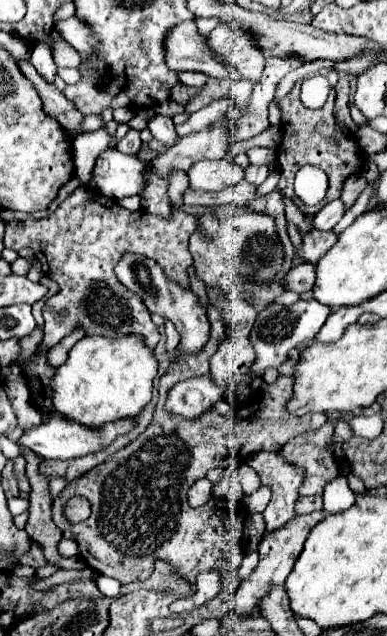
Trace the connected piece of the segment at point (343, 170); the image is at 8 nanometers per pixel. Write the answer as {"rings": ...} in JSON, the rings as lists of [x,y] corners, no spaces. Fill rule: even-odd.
{"rings":[[[326,69],[324,77],[330,82],[330,95],[328,95],[328,101],[324,103],[324,107],[320,107],[320,109],[308,109],[308,107],[304,107],[302,101],[300,101],[300,97],[298,97],[300,95],[300,85],[296,85],[284,99],[278,101],[280,113],[282,113],[282,129],[284,129],[284,141],[278,147],[278,151],[276,151],[276,161],[280,165],[278,189],[288,199],[292,199],[306,215],[315,215],[326,203],[330,203],[332,199],[338,199],[340,191],[342,191],[342,185],[344,185],[344,179],[348,175],[352,175],[352,173],[358,173],[362,169],[362,165],[364,165],[364,157],[362,157],[362,151],[360,151],[356,139],[350,137],[350,135],[344,135],[340,131],[340,127],[336,125],[336,119],[332,115],[332,105],[334,105],[334,99],[336,99],[334,85],[339,80],[338,73],[334,69]],[[304,165],[320,167],[328,175],[328,181],[330,181],[328,193],[326,193],[326,197],[324,197],[324,201],[320,205],[310,207],[296,199],[294,177],[298,173],[298,169],[304,167]],[[332,185],[334,185],[334,195],[332,195]]]}

